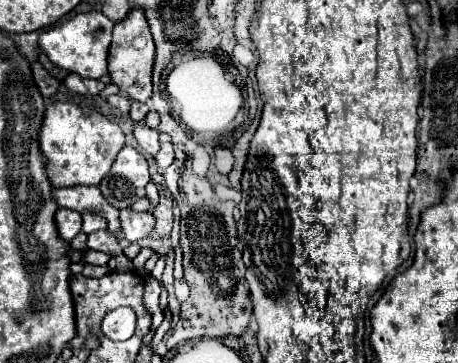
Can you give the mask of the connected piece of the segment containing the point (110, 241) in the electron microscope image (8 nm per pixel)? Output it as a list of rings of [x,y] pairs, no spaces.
[[[109,230],[89,234],[87,248],[91,248],[91,250],[101,250],[101,252],[111,254],[111,256],[117,256],[117,254],[123,252],[123,248],[117,244],[117,236],[115,236],[113,232],[109,232]]]

